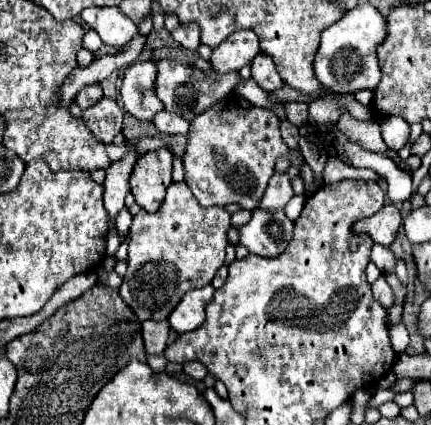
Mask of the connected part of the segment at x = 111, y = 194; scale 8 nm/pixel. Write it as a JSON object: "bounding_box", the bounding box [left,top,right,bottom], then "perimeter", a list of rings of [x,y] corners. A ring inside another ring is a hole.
{"bounding_box":[103,146,138,230],"perimeter":[[[131,146],[128,152],[107,168],[107,178],[103,182],[103,204],[109,214],[109,230],[115,228],[115,218],[125,206],[125,196],[129,194],[129,174],[138,158]]]}

